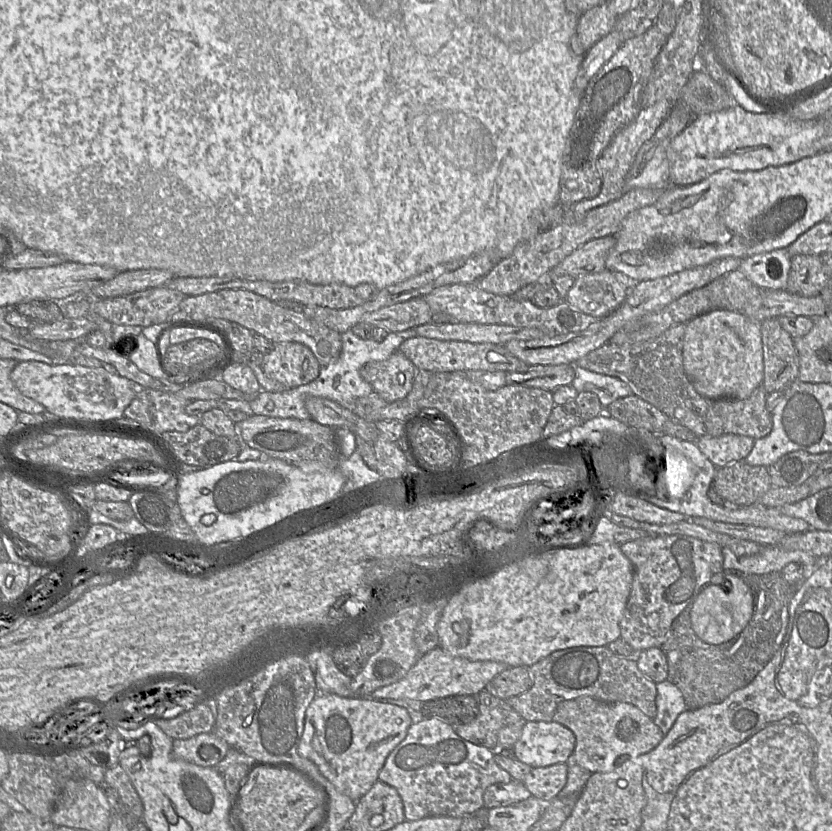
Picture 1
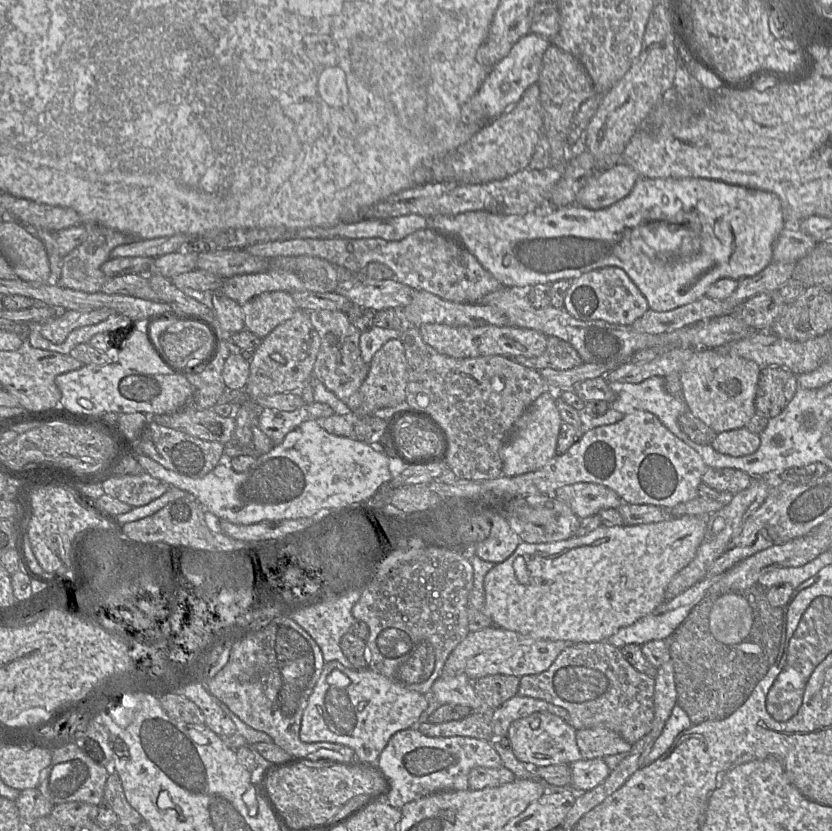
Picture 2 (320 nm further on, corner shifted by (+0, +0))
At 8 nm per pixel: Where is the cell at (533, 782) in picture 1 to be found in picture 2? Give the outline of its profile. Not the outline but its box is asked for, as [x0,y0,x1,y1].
[570,758,611,793]

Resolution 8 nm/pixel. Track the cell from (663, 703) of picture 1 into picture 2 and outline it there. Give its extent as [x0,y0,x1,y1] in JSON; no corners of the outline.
[645,704,695,765]

